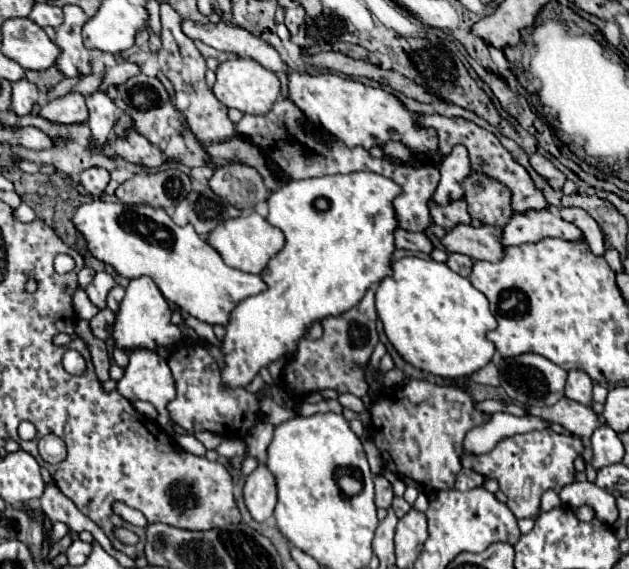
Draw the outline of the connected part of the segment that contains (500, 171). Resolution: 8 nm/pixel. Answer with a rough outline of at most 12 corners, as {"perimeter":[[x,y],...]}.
{"perimeter":[[418,114],[438,156],[466,146],[472,172],[512,192],[514,212],[548,208],[528,172],[492,132],[464,118]]}

